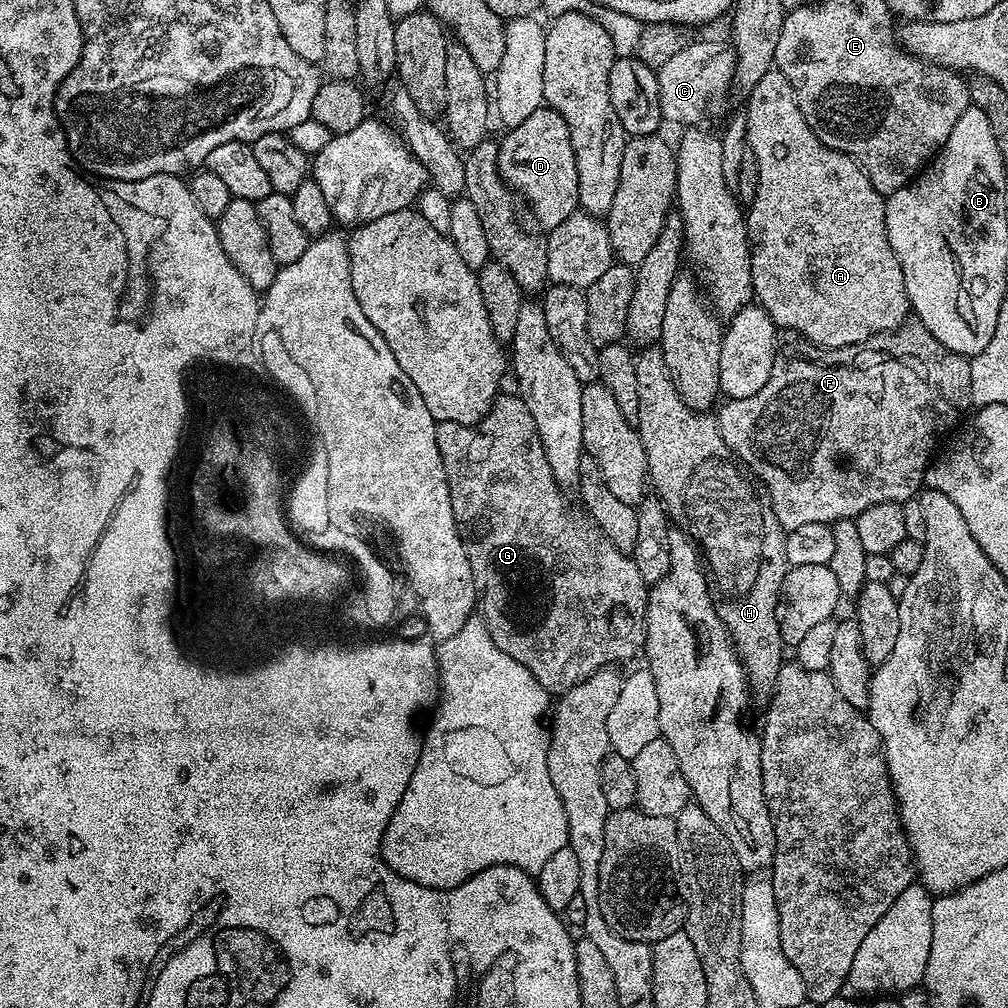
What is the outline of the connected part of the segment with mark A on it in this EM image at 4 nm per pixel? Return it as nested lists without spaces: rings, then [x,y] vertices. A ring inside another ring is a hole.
[[[778,71],[767,72],[758,78],[758,82],[747,93],[746,126],[748,127],[747,151],[754,154],[758,166],[758,194],[754,194],[751,204],[746,208],[746,223],[748,225],[748,243],[752,246],[752,294],[760,307],[770,314],[776,323],[777,329],[789,328],[792,334],[799,334],[807,343],[818,348],[841,348],[851,344],[860,344],[871,336],[883,332],[893,332],[894,329],[905,323],[910,316],[910,305],[906,294],[906,278],[902,274],[902,266],[894,254],[888,241],[886,230],[885,197],[870,182],[857,160],[847,156],[845,152],[834,150],[826,146],[816,136],[815,130],[802,118],[802,110],[796,101],[794,86],[786,78],[786,74]]]

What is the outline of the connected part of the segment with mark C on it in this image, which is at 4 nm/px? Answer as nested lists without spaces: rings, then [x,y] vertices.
[[[693,39],[657,71],[656,77],[661,117],[667,123],[696,126],[708,111],[716,116],[723,114],[728,91],[733,91],[736,79],[736,51],[725,41]]]

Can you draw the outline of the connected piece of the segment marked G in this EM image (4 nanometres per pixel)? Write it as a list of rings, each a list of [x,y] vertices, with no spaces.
[[[519,394],[512,396],[497,395],[492,409],[483,416],[479,424],[459,424],[458,422],[439,421],[436,425],[438,438],[438,454],[442,454],[442,466],[446,470],[446,482],[450,486],[450,506],[454,510],[454,522],[464,543],[466,558],[470,562],[472,577],[476,583],[478,614],[486,622],[486,630],[490,638],[494,638],[494,646],[502,650],[502,654],[510,654],[514,662],[522,662],[534,678],[550,694],[563,694],[576,684],[590,678],[599,668],[620,666],[623,660],[632,660],[644,651],[644,619],[648,605],[649,585],[645,584],[642,574],[638,574],[635,560],[627,552],[620,552],[613,544],[601,535],[595,527],[584,529],[576,521],[574,513],[568,509],[568,500],[554,474],[550,470],[550,462],[546,460],[546,450],[542,450],[542,438],[538,438],[538,426],[534,426],[534,418]]]

